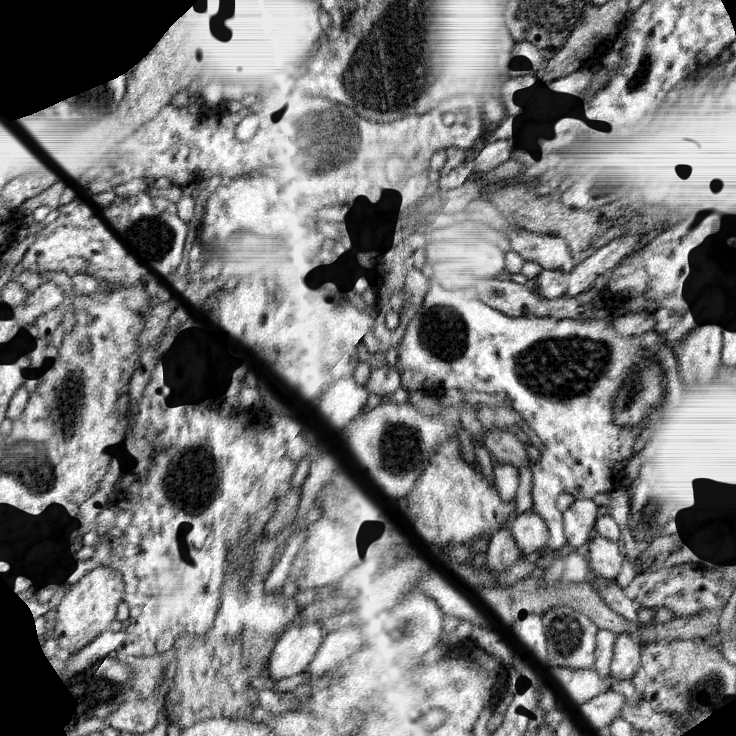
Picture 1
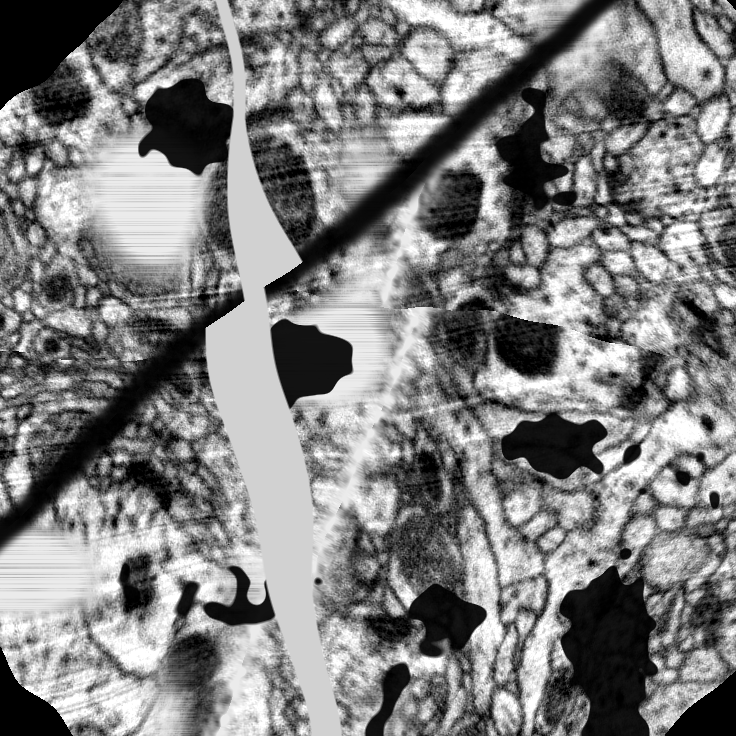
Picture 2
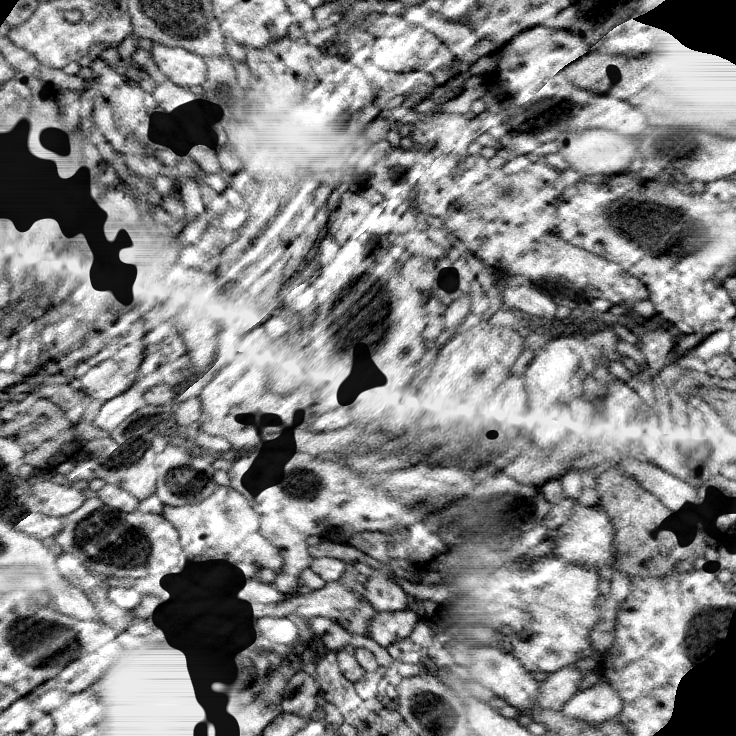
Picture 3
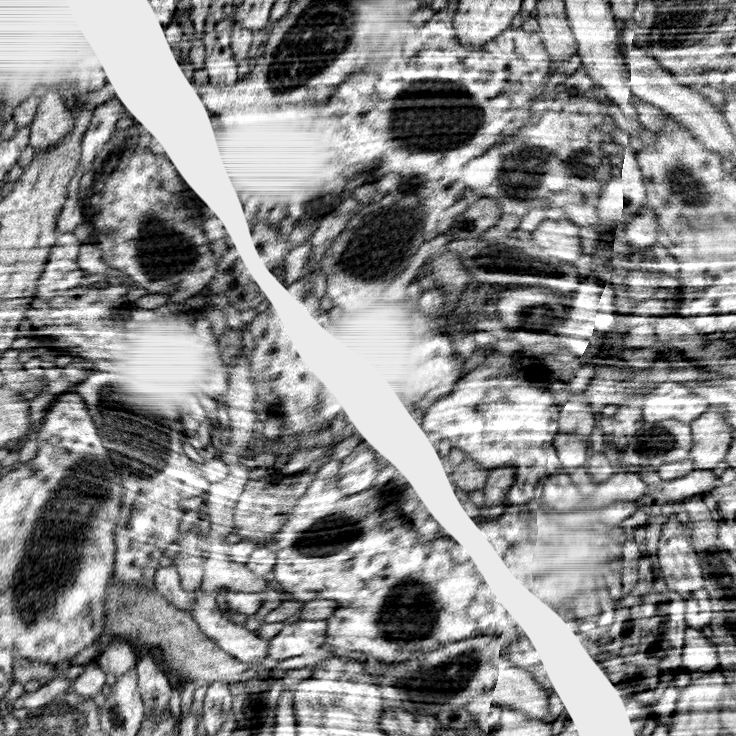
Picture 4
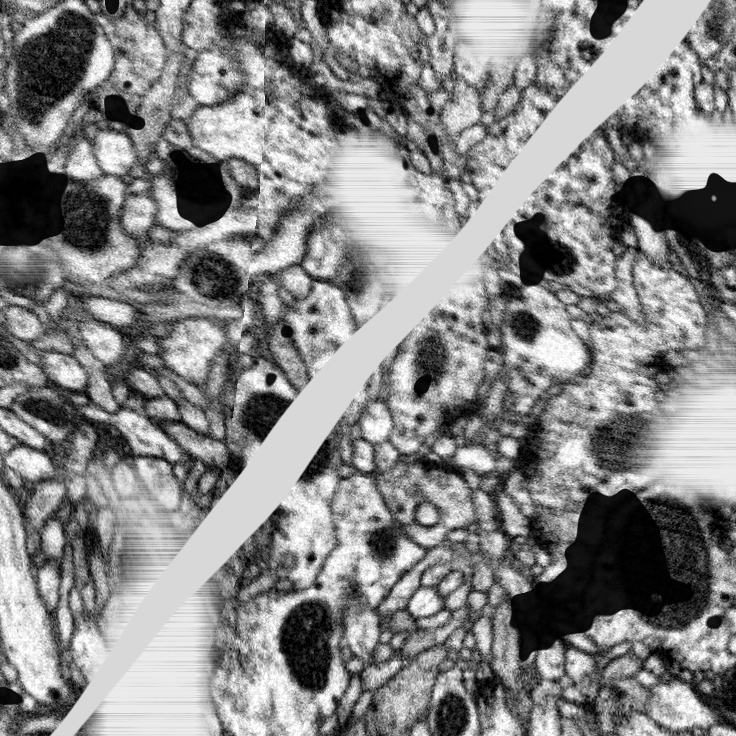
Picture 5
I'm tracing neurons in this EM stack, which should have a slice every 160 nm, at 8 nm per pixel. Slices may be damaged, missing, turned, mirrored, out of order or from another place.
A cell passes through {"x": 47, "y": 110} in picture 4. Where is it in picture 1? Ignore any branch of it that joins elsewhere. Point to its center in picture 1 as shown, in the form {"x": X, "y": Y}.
{"x": 26, "y": 187}

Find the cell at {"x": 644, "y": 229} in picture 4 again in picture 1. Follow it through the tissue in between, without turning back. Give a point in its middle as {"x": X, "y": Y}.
{"x": 339, "y": 646}

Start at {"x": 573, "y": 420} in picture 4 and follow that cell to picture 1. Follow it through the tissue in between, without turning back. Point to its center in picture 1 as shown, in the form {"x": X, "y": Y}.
{"x": 503, "y": 551}

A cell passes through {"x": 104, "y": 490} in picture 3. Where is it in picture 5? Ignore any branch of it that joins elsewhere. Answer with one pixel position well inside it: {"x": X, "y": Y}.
{"x": 137, "y": 212}

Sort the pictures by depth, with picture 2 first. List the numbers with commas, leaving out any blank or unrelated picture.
2, 3, 5, 1, 4

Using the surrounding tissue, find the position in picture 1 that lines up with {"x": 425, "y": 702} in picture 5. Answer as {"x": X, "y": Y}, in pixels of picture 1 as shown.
{"x": 599, "y": 215}

